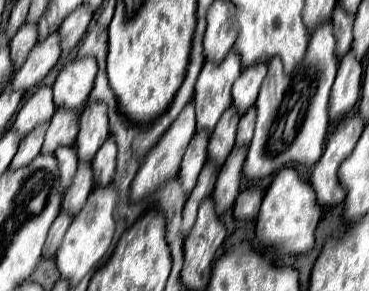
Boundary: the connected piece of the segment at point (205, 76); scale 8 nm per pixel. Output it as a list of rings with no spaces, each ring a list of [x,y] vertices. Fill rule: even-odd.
[[[229,51],[221,63],[205,61],[195,85],[197,129],[211,133],[221,113],[231,105],[231,85],[241,73],[241,61],[235,51]]]

